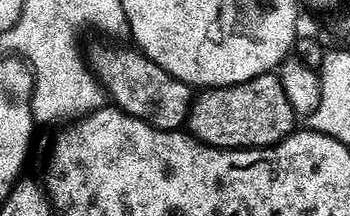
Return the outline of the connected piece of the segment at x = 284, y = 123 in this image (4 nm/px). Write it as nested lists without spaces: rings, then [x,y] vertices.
[[[271,72],[258,79],[250,79],[250,83],[203,90],[192,102],[186,129],[197,141],[215,149],[268,149],[271,145],[278,145],[297,132],[296,124],[298,118],[294,107],[290,107],[290,99],[286,99],[286,91],[282,91],[279,76]]]

